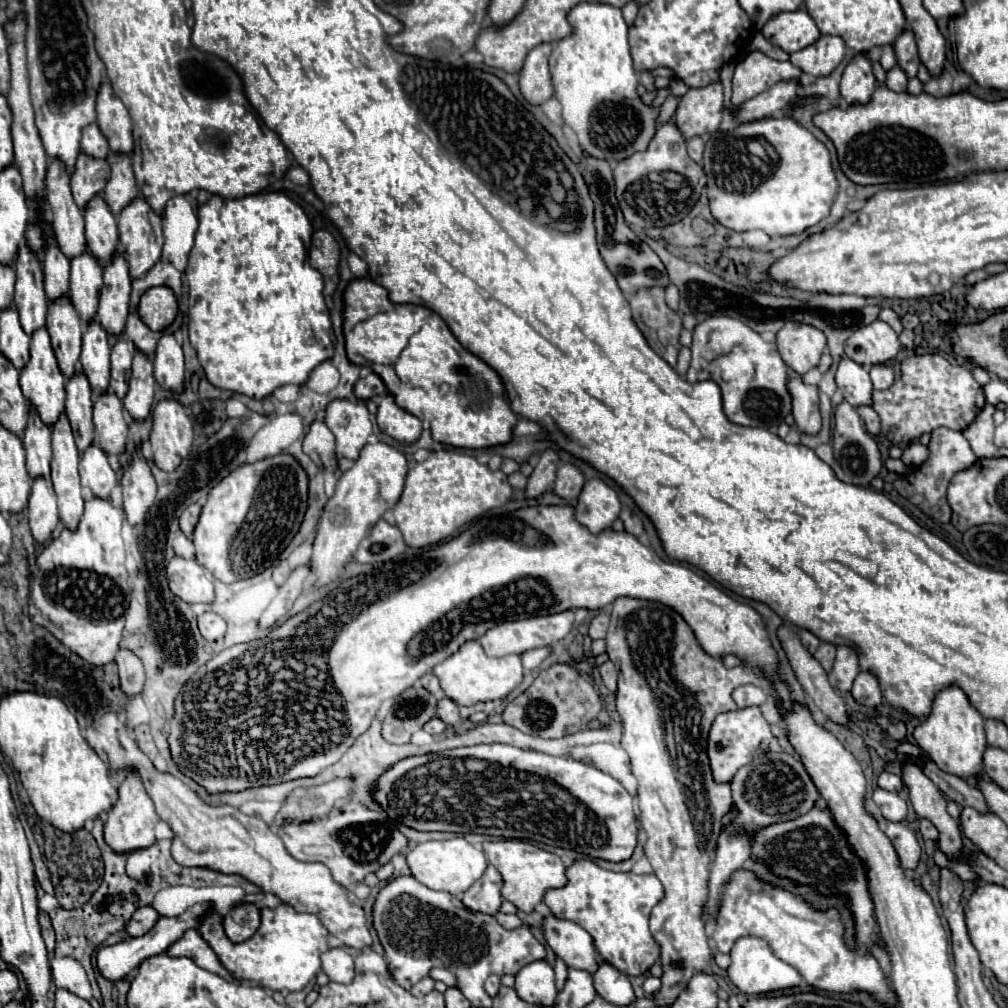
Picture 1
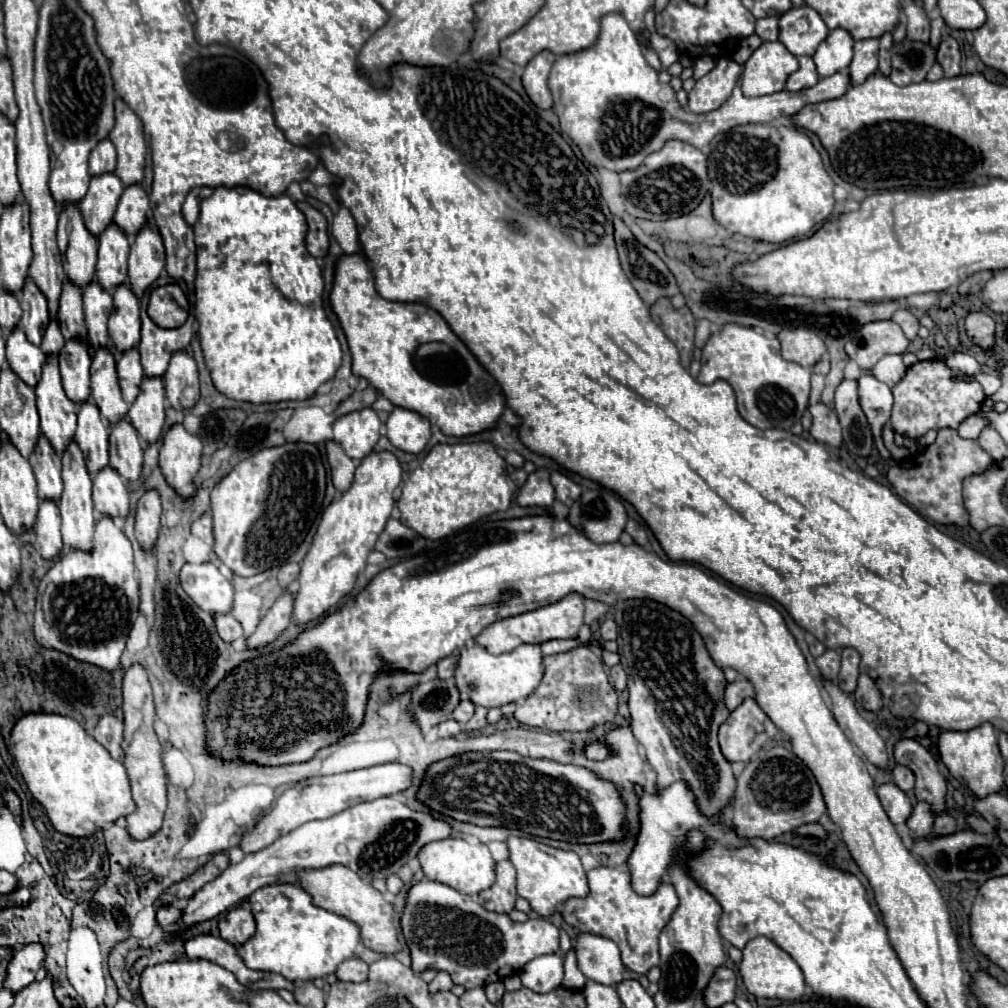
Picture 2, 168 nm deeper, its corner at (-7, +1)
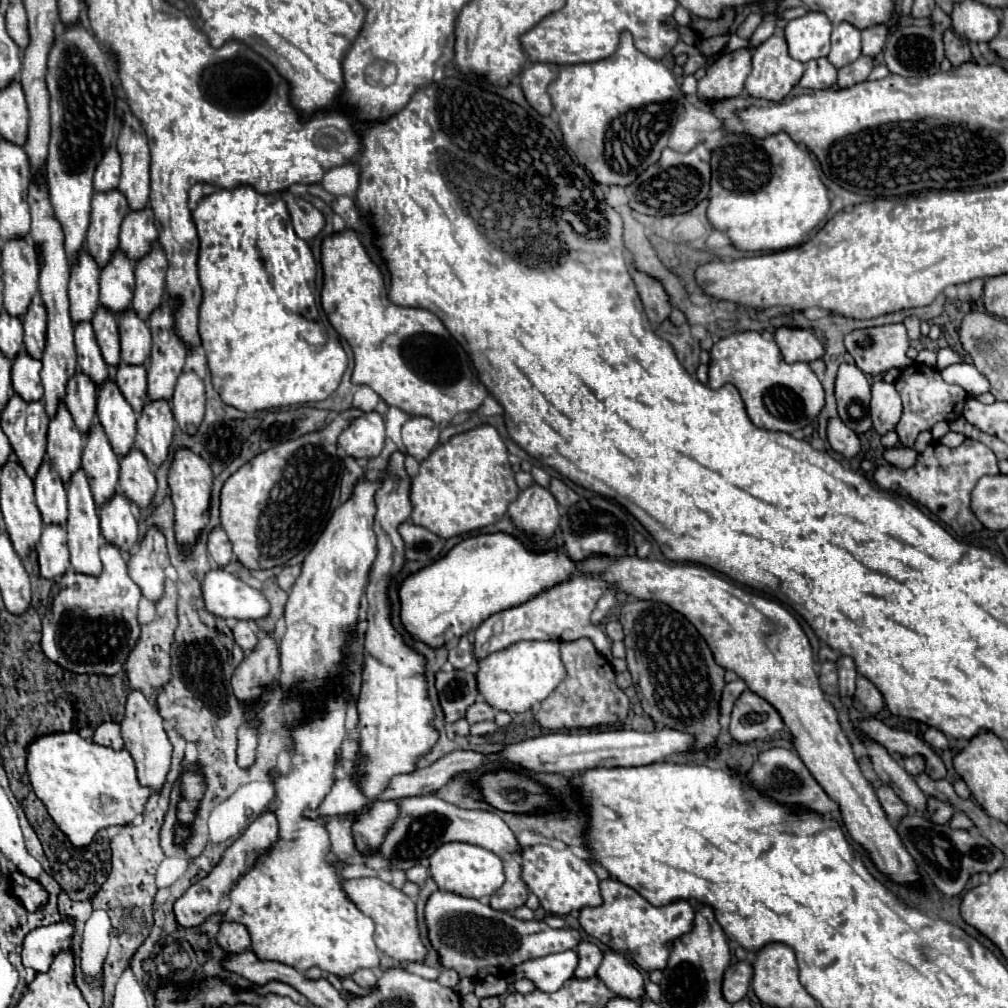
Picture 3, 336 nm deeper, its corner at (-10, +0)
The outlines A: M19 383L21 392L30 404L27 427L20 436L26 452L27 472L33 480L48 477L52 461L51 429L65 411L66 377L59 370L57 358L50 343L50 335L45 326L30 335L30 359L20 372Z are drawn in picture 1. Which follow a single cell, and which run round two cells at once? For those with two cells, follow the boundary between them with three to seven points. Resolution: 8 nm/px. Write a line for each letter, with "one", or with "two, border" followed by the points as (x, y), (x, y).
A: two, border (30, 406), (39, 417), (51, 427)

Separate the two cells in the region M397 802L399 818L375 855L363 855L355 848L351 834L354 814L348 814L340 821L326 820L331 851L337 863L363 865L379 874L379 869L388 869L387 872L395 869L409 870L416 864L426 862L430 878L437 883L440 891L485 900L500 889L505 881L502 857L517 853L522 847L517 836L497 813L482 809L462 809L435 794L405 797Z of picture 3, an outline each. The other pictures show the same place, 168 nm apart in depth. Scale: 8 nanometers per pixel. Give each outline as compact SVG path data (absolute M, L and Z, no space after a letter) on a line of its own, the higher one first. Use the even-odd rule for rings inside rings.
M435 794L423 795L423 797L405 797L405 799L397 802L400 810L399 818L397 818L393 828L388 831L383 844L380 844L380 851L376 852L375 855L363 855L355 848L351 834L354 814L348 814L344 820L340 821L326 820L327 831L331 840L331 851L336 857L337 863L363 865L379 874L379 869L388 869L387 872L395 869L409 870L416 864L426 862L443 843L469 843L483 847L500 858L522 850L517 836L513 834L511 828L497 813L492 811L462 809L462 807L443 801Z
M463 842L443 843L426 861L430 878L437 883L440 891L449 891L456 895L485 900L497 892L505 881L502 858L483 847Z

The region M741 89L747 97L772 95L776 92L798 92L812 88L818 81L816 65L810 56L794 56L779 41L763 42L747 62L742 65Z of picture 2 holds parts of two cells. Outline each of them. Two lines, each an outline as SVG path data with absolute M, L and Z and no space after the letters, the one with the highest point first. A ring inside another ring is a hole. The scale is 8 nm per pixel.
M766 41L742 67L742 93L759 97L783 92L788 76L799 69L799 62L782 42Z
M810 56L797 57L799 69L788 76L784 91L798 92L812 88L818 81L819 75L816 71L816 65Z

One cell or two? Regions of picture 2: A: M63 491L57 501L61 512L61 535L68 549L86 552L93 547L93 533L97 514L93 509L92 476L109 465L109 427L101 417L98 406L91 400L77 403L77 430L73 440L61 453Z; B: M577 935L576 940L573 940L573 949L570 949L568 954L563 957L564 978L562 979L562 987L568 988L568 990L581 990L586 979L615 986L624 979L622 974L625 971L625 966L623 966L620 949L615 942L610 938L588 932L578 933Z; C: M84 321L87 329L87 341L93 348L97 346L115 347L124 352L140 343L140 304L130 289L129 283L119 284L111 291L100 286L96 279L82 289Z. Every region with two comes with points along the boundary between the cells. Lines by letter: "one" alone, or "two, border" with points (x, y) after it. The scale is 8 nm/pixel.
A: two, border (73, 439), (82, 452), (85, 467), (91, 476)
B: two, border (573, 948), (576, 965), (586, 978)
C: two, border (111, 291), (112, 309), (106, 320), (106, 330), (111, 345)

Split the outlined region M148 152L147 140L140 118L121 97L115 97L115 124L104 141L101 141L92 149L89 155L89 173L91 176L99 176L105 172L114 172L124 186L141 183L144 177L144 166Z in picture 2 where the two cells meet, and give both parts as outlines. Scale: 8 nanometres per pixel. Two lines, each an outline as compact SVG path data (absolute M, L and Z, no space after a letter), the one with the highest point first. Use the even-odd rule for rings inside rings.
M115 97L115 124L108 136L117 152L114 174L124 186L141 183L148 152L140 118L121 97Z
M106 138L92 149L89 155L89 173L99 176L105 172L114 172L117 163L117 152L111 140Z

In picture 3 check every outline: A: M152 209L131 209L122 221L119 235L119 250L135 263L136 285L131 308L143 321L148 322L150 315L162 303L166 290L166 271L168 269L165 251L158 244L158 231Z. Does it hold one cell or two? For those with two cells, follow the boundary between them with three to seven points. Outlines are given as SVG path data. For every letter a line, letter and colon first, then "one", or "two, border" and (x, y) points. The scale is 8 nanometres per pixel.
A: two, border (157, 242), (155, 241), (150, 246), (150, 250), (135, 263)

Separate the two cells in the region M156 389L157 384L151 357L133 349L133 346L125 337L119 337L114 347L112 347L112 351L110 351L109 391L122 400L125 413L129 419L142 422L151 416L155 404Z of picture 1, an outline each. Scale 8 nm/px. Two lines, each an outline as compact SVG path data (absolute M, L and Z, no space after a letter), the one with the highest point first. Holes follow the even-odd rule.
M119 337L110 351L110 383L109 391L124 399L128 392L128 383L132 375L134 359L133 346L125 337Z
M134 349L128 392L122 399L125 413L129 419L142 422L151 416L156 389L151 357Z

